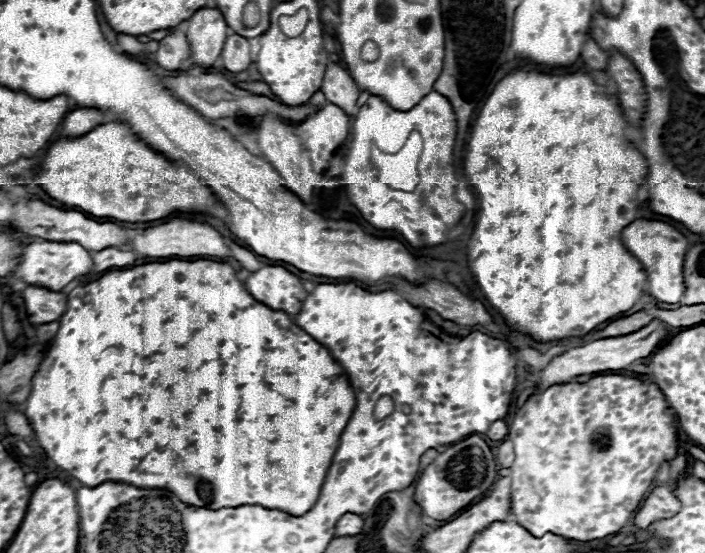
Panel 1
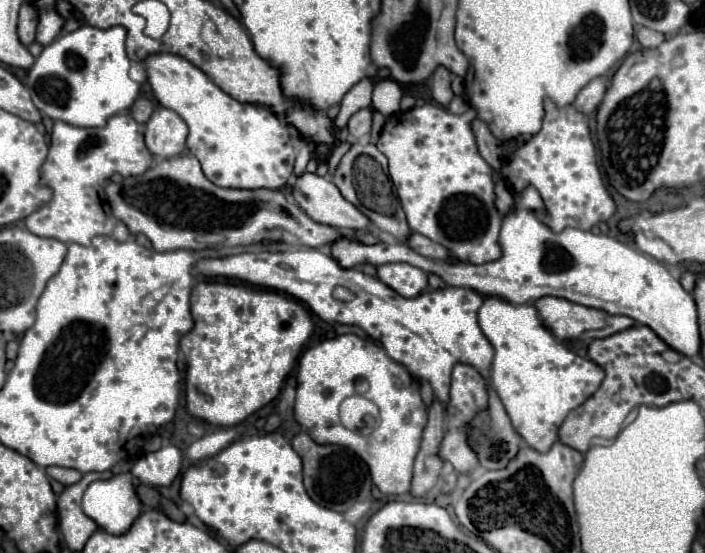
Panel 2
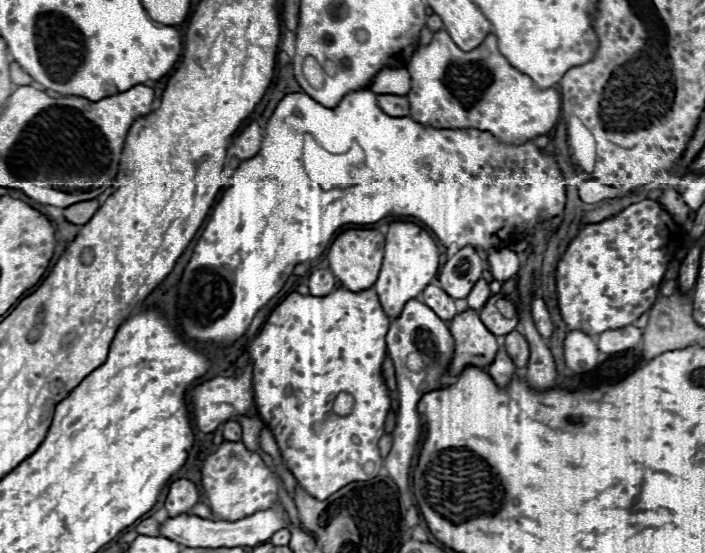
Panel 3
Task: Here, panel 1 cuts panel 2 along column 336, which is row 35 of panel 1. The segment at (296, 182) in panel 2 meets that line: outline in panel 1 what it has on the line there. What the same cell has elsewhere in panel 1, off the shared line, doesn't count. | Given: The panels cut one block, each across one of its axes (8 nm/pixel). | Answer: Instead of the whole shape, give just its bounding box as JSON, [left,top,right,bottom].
[188,8,228,66]

